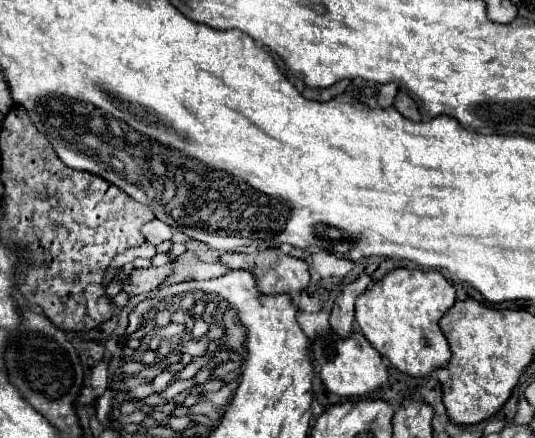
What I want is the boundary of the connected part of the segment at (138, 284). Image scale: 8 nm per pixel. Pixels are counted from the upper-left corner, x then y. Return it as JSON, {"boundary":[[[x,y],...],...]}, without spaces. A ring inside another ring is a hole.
{"boundary":[[[166,264],[166,266],[150,266],[150,268],[142,268],[142,270],[134,270],[130,276],[130,282],[124,286],[124,292],[128,292],[130,296],[136,294],[148,294],[154,292],[170,274],[172,274],[174,264]]]}

